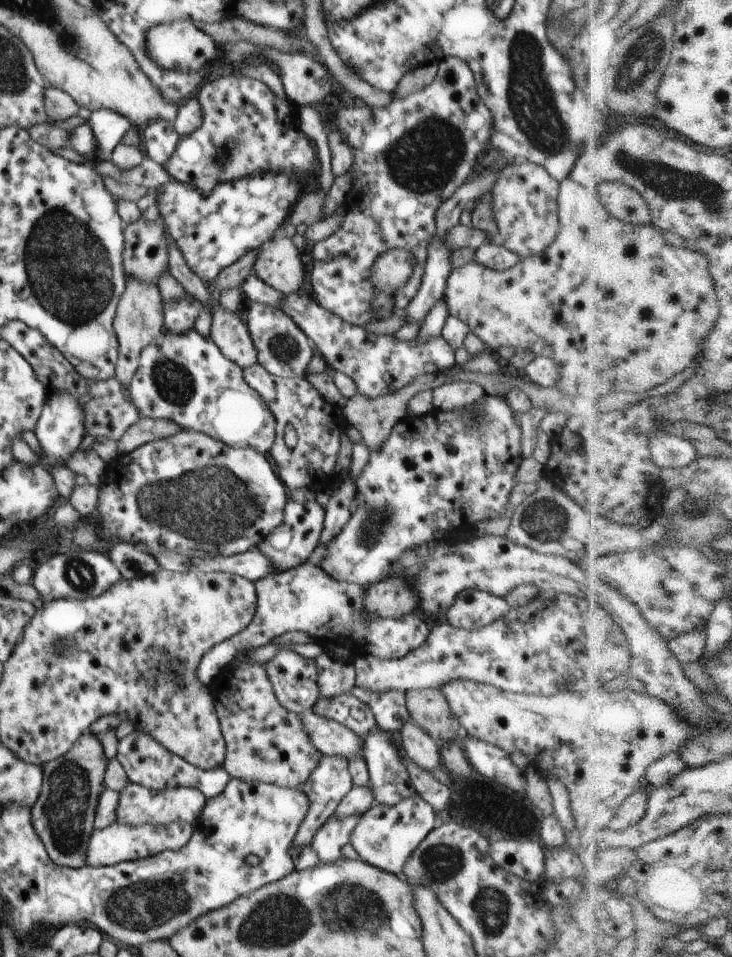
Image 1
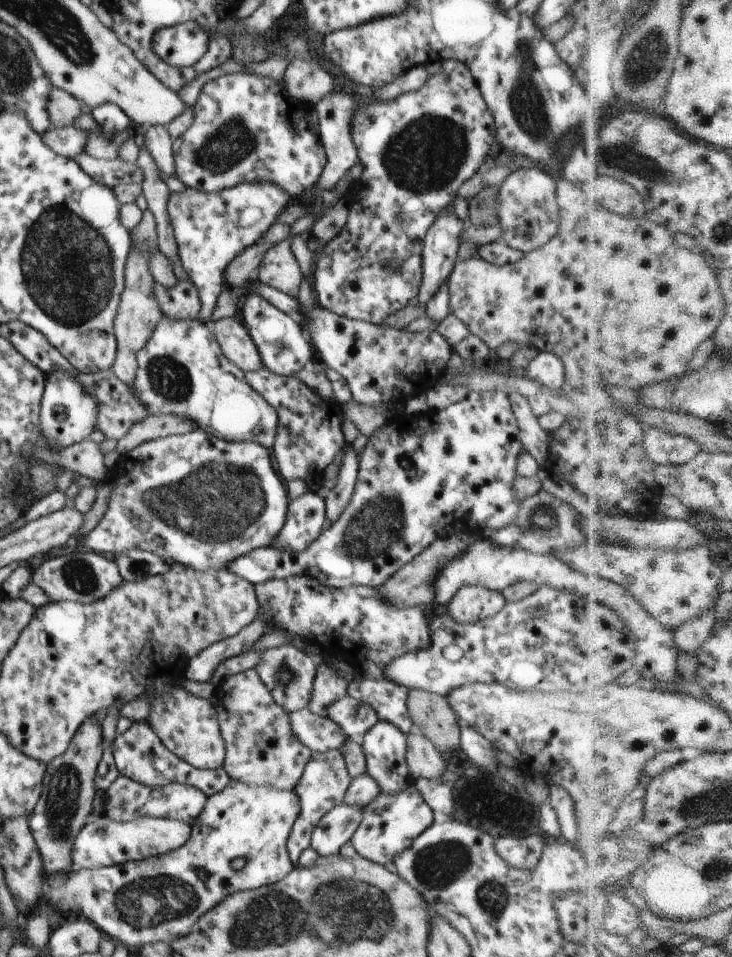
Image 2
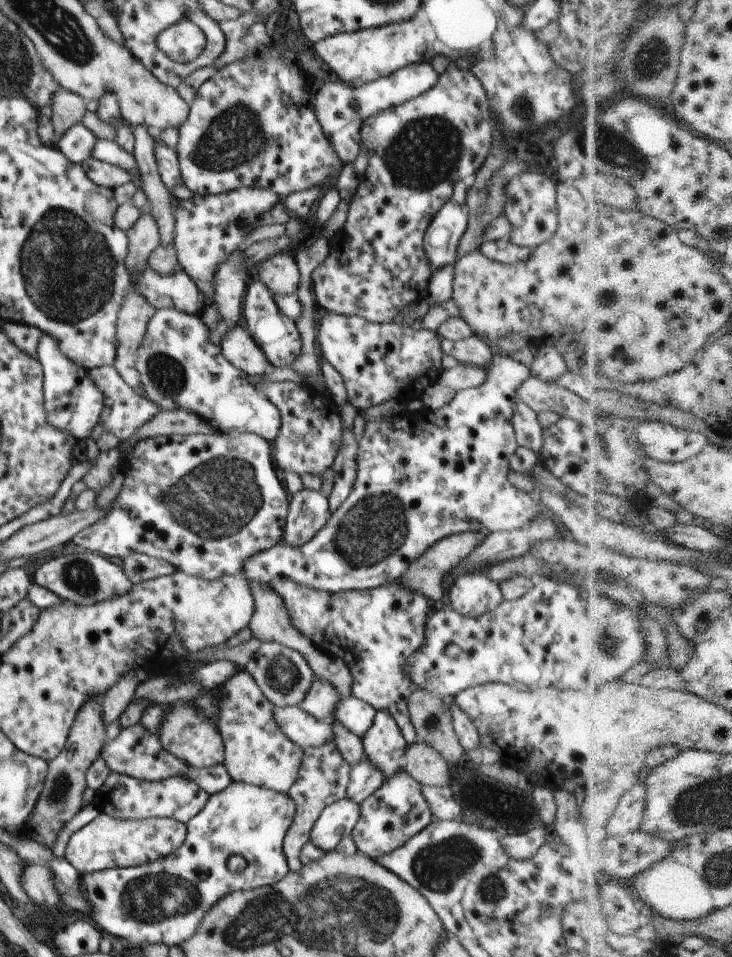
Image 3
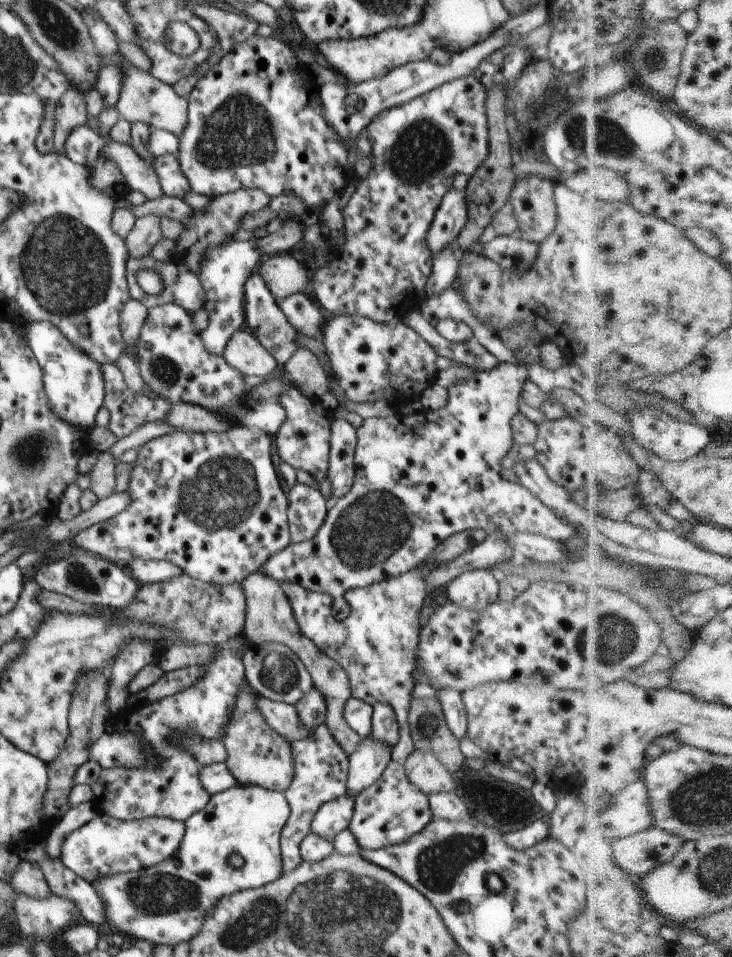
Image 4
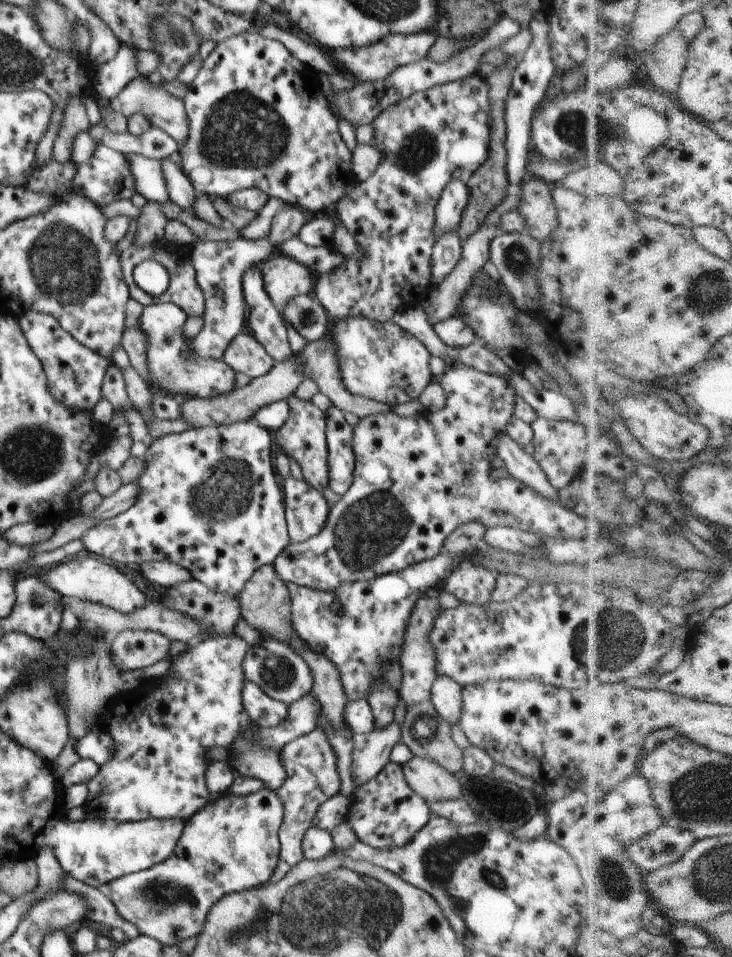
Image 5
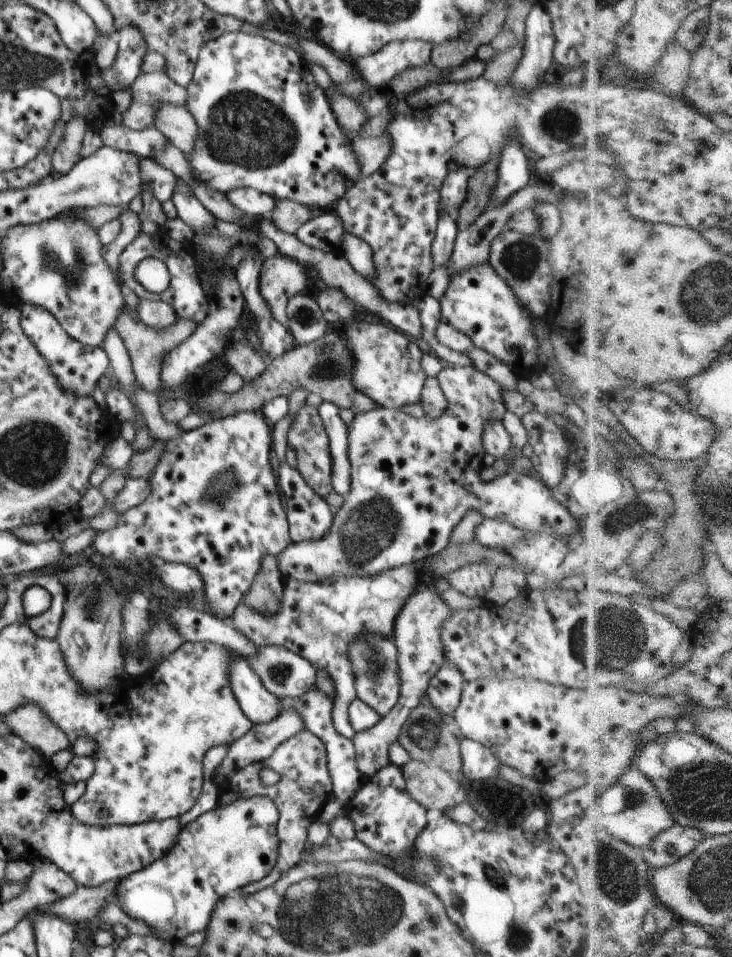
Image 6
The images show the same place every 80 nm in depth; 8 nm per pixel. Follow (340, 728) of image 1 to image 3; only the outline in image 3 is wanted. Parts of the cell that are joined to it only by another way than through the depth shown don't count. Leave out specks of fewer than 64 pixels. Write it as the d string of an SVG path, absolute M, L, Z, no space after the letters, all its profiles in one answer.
M275 706L274 716L280 730L304 750L308 747L321 747L335 739L333 723L319 721L299 706Z

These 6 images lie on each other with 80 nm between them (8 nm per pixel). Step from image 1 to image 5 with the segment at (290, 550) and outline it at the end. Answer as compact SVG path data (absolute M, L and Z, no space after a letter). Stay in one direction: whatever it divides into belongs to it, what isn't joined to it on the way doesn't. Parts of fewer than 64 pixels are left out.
M292 476L286 478L283 486L285 520L291 543L318 536L331 510L326 498L304 480Z

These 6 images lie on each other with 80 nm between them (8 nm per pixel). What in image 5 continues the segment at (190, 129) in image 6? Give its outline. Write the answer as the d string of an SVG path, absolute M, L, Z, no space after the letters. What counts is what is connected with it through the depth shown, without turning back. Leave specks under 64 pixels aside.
M136 76L115 98L110 100L110 107L113 112L122 114L126 119L136 112L142 112L150 120L151 126L156 126L164 130L168 136L172 136L179 148L182 148L182 144L186 142L186 138L190 134L190 120L186 115L183 100L168 94L164 88L152 84L148 77Z

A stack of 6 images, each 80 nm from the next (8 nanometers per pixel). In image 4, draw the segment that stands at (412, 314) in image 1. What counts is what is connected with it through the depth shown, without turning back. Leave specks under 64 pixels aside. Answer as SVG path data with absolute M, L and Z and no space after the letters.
M450 188L436 210L426 242L432 255L442 252L450 242L458 239L458 234L468 220L467 201L463 192Z

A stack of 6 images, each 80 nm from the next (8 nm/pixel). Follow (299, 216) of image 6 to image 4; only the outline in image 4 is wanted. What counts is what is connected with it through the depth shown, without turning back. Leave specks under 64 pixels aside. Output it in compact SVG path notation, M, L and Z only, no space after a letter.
M292 219L282 220L280 230L272 234L260 236L255 240L258 250L264 257L281 254L282 252L291 252L292 246L302 242L302 224Z

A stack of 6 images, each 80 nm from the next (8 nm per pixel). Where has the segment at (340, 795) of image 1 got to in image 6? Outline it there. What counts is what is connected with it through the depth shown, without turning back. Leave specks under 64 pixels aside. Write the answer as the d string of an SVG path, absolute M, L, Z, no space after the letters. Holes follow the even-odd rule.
M307 730L280 744L269 758L250 764L243 771L237 771L228 778L230 791L219 798L220 806L232 804L235 800L252 798L252 796L266 796L274 802L280 816L276 832L279 844L276 865L263 880L246 884L238 894L248 896L248 894L266 889L274 884L282 874L286 874L290 868L300 863L300 856L306 846L309 826L318 819L322 808L333 798L330 778L326 748L318 736ZM263 767L274 770L281 777L276 785L265 787L260 784L259 773Z

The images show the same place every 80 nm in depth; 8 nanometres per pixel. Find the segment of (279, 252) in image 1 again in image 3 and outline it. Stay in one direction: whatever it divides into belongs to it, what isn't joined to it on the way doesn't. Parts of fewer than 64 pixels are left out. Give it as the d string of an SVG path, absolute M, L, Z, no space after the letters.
M281 251L256 266L254 277L262 281L274 295L291 295L299 287L301 274L292 253Z

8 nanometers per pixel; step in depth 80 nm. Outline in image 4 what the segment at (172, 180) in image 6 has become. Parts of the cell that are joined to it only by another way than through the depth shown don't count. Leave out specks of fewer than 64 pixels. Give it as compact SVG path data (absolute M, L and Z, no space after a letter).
M110 141L110 144L106 144L99 154L118 166L118 170L124 174L131 191L144 194L148 200L164 195L154 164L148 164L144 158L140 158L134 148Z

